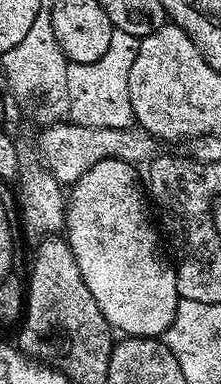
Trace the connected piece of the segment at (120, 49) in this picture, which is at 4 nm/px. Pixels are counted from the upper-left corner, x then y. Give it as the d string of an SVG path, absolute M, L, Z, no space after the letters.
M115 28L108 50L96 62L67 63L69 119L80 126L100 126L104 130L120 130L135 123L132 102L128 98L128 74L136 62L139 37Z

